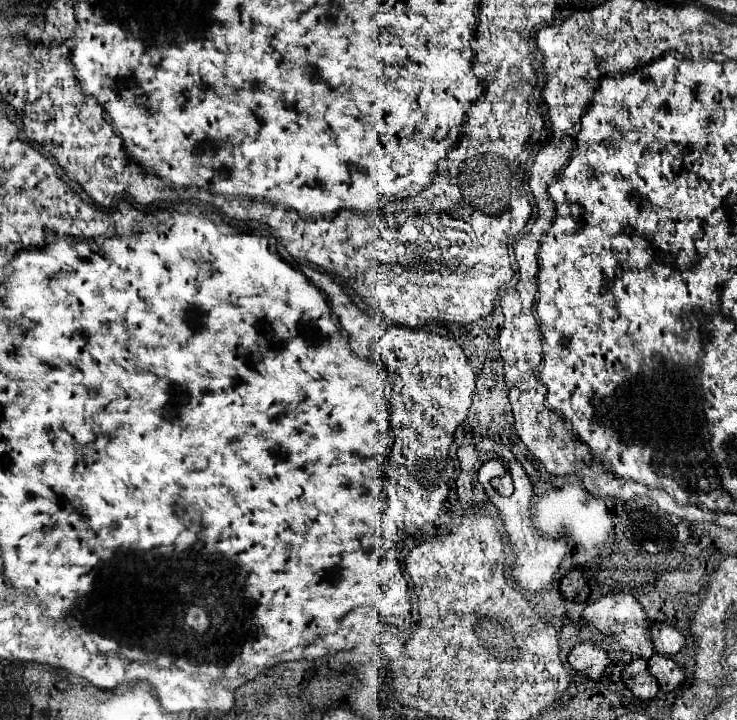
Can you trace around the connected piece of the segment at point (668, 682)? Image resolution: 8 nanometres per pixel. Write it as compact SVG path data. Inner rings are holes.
M654 654L650 660L648 660L648 666L650 666L650 672L656 676L660 688L664 692L672 692L674 688L682 686L684 682L684 670L674 662L670 660L668 656L658 656Z

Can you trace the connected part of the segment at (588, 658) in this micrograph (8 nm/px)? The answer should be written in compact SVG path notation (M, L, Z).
M578 644L568 654L568 662L580 676L600 680L604 668L608 666L608 654L594 644Z

